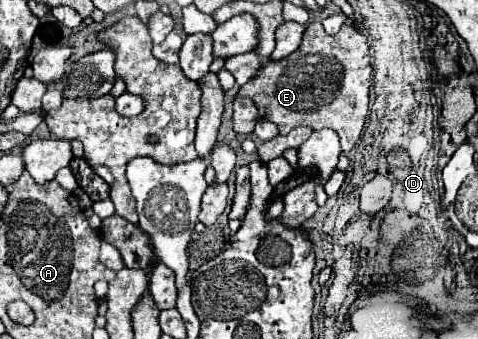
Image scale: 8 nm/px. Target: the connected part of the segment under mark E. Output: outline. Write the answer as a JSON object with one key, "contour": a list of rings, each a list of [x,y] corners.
{"contour":[[[311,22],[303,34],[299,48],[279,62],[269,62],[261,74],[247,82],[237,96],[249,96],[259,108],[263,120],[279,126],[281,134],[289,134],[297,126],[331,128],[341,138],[341,150],[347,154],[359,140],[369,104],[369,44],[367,38],[351,24],[329,36],[321,22]]]}

